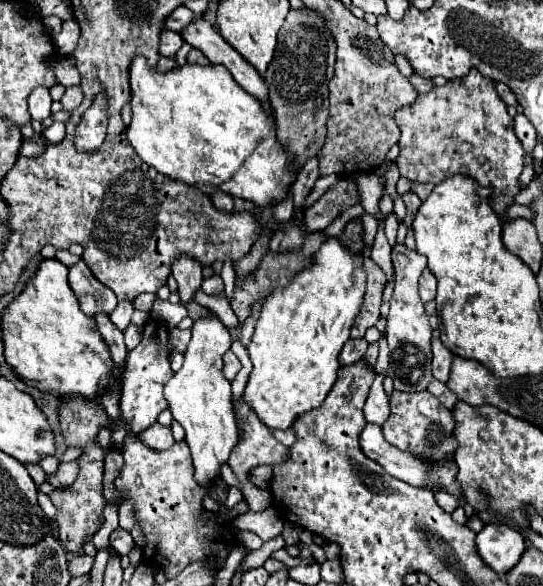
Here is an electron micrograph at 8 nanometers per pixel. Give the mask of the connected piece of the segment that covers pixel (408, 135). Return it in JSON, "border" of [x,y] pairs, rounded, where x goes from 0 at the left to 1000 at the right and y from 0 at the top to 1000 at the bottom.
{"border":[[[877,116],[851,133],[825,137],[810,150],[770,160],[759,177],[729,191],[729,212],[740,222],[729,280],[751,307],[810,314],[836,297],[866,300],[906,328],[899,345],[913,365],[928,365],[932,352],[939,352],[943,338],[958,328],[954,300],[965,287],[961,242],[947,229],[947,205],[932,177],[917,167],[910,140]]]}

